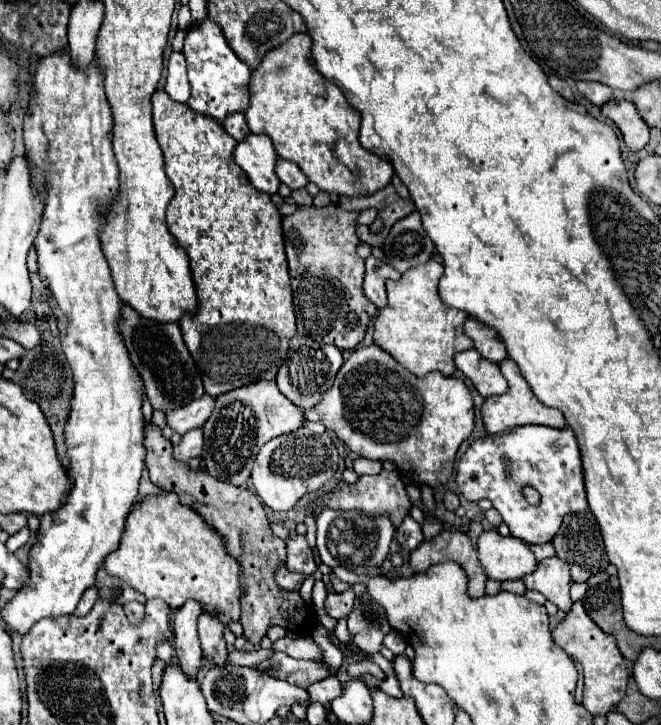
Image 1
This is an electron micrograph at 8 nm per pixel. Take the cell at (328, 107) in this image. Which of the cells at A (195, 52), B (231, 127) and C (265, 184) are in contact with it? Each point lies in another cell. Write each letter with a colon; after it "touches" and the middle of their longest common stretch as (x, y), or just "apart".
A: touches (248, 91)
B: touches (247, 123)
C: touches (270, 140)

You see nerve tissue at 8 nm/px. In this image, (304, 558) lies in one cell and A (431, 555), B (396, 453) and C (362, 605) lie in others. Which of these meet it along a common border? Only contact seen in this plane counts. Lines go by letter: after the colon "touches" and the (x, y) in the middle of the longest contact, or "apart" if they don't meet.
A: apart
B: apart
C: apart

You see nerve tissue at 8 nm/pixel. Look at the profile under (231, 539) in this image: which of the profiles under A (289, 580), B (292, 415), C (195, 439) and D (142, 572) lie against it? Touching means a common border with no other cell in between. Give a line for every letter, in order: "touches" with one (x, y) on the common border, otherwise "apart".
A: touches (277, 584)
B: touches (220, 479)
C: touches (175, 458)
D: touches (221, 541)

